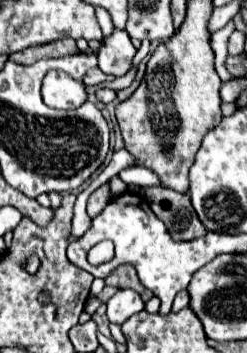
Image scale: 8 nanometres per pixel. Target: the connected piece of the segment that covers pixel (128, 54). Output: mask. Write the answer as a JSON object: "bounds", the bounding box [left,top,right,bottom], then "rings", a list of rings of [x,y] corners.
{"bounds":[97,29,137,77],"rings":[[[115,29],[111,37],[103,39],[103,47],[97,53],[99,69],[113,77],[123,77],[131,69],[135,53],[137,49],[133,47],[129,35],[125,31]]]}

